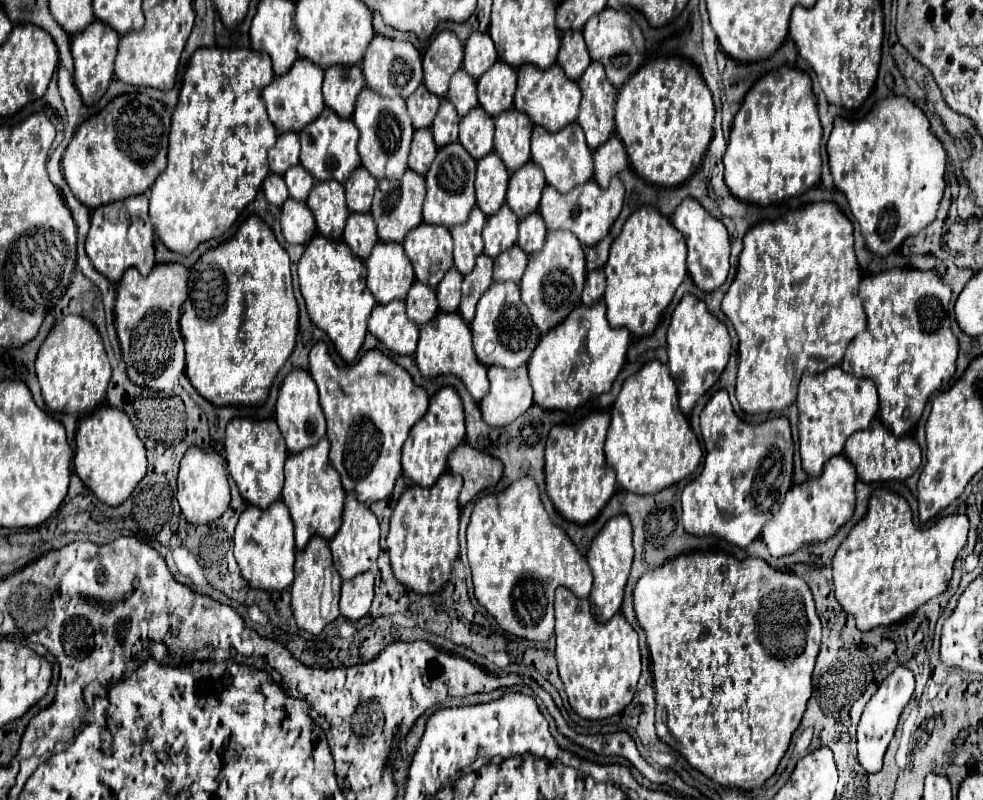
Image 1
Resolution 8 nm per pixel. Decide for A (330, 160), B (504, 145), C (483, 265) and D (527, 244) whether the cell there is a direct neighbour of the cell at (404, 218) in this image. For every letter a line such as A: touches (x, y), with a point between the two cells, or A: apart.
A: apart
B: apart
C: apart
D: apart

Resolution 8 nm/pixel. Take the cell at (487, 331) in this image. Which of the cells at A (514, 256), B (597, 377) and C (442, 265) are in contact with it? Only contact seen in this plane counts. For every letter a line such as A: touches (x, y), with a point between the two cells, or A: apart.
A: touches (507, 281)
B: touches (534, 350)
C: apart

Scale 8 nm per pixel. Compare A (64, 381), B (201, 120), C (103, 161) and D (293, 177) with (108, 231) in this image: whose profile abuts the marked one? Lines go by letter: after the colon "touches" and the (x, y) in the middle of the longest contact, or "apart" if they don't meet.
A: apart
B: touches (151, 221)
C: touches (120, 200)
D: apart

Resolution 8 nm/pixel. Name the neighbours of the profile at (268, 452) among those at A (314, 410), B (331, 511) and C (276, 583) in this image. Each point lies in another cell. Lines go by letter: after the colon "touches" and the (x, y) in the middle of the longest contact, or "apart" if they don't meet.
A: touches (281, 435)
B: touches (283, 476)
C: touches (265, 507)

